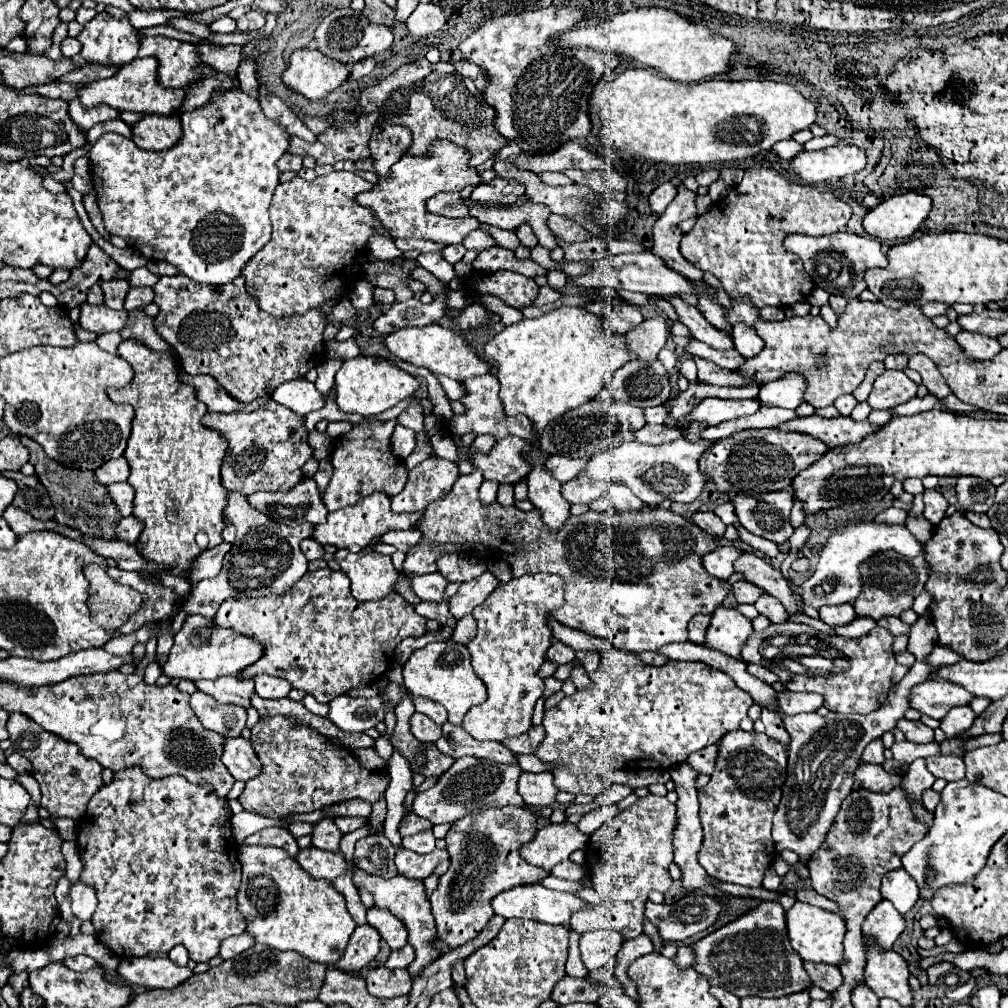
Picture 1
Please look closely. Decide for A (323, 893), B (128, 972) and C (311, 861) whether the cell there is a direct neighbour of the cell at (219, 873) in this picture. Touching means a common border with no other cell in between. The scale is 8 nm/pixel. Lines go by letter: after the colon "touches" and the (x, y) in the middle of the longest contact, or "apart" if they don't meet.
A: touches (237, 889)
B: touches (134, 957)
C: apart

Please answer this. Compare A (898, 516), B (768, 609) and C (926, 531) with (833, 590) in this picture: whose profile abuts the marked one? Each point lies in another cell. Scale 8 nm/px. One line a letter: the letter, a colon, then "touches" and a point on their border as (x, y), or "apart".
A: touches (889, 522)
B: apart
C: touches (913, 534)

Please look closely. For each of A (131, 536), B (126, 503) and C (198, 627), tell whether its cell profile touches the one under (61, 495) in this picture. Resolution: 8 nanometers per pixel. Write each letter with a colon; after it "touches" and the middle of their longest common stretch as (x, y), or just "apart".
A: touches (116, 530)
B: touches (113, 501)
C: apart

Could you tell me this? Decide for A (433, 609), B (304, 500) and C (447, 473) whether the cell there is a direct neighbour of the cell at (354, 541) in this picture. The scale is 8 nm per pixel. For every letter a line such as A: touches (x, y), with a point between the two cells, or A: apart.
A: apart
B: touches (324, 521)
C: touches (404, 511)

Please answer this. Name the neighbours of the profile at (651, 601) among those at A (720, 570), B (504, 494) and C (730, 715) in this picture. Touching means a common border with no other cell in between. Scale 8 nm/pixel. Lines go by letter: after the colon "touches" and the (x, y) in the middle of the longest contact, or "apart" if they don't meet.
A: touches (705, 568)
B: touches (504, 505)
C: touches (625, 650)

